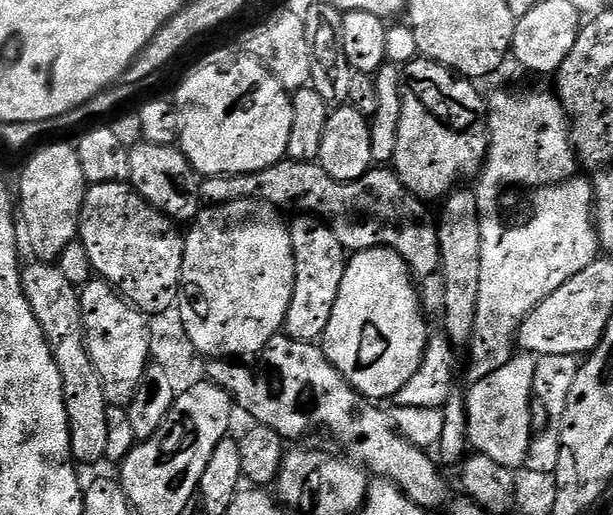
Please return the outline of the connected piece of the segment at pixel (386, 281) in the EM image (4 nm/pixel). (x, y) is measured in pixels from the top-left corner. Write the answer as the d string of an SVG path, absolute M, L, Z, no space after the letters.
M366 249L350 254L345 279L341 279L341 291L337 291L337 303L333 303L333 315L329 315L329 327L325 327L321 338L321 348L336 371L361 396L383 403L386 397L394 399L409 379L417 375L429 340L426 320L420 290L405 259L392 249Z

